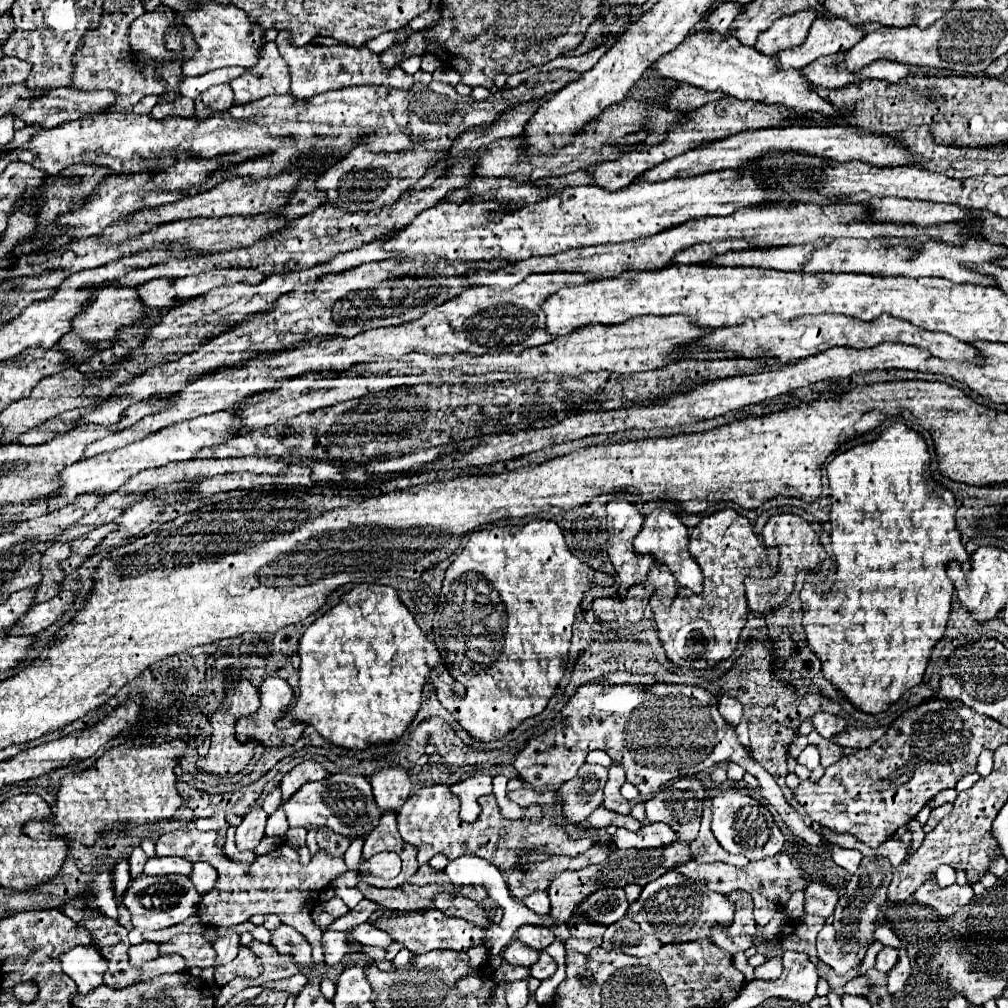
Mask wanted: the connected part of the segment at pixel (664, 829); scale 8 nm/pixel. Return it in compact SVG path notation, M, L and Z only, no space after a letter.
M654 822L654 824L646 824L638 832L618 828L618 832L614 834L614 840L618 842L618 848L622 848L622 850L628 850L628 848L650 850L650 848L664 848L664 846L676 842L676 832L672 832L672 828L668 828L668 824Z

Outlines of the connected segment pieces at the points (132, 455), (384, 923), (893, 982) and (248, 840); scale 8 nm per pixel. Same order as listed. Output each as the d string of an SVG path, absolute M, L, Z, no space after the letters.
M216 412L210 416L200 416L196 420L186 420L180 424L172 424L170 428L162 428L160 432L148 434L142 440L136 440L128 446L124 446L122 450L110 452L110 454L98 454L92 458L84 458L80 462L74 462L70 466L66 466L58 480L60 480L60 488L56 496L44 498L44 500L34 500L30 506L24 508L24 512L20 514L20 518L28 520L28 518L36 518L40 514L52 512L64 504L70 504L76 496L80 494L92 494L92 492L100 492L100 494L108 494L118 490L126 478L138 474L140 470L146 468L158 468L158 466L166 466L168 462L176 462L176 460L192 460L196 456L196 452L204 446L216 446L226 442L238 428L238 420L232 418L230 412Z
M428 910L428 912L416 912L416 914L404 914L404 916L392 916L392 918L378 918L376 920L376 926L380 930L386 930L396 944L388 946L386 952L388 952L388 960L393 960L400 950L400 946L404 944L410 952L414 954L426 954L434 948L440 948L440 950L456 950L456 952L466 952L468 948L472 946L478 946L478 944L484 944L488 938L486 934L490 932L492 928L492 922L488 922L486 926L476 926L472 922L466 922L466 920L460 920L460 918L450 918L450 916L444 916L442 912L438 910Z
M898 948L900 950L900 960L896 962L896 968L892 968L892 972L888 972L888 990L890 994L896 994L904 988L906 978L910 974L910 960L906 954L906 948Z
M252 808L244 818L242 824L236 828L236 844L240 850L254 850L258 842L264 838L268 814L262 808Z

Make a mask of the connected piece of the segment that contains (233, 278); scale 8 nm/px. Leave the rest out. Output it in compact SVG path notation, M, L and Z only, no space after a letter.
M216 268L212 272L202 272L196 276L186 276L186 278L176 278L174 288L176 288L176 300L184 302L196 296L208 294L212 288L224 286L224 284L234 284L234 282L248 282L248 284L258 284L264 280L262 272L256 272L256 268Z

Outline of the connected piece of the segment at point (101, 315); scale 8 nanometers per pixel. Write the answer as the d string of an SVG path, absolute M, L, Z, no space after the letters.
M104 286L98 288L96 292L92 292L92 298L88 300L88 308L84 308L84 312L80 312L80 316L76 316L76 320L72 320L72 332L76 332L76 336L80 336L86 344L96 346L96 342L106 342L106 340L114 340L114 332L120 326L128 326L134 324L136 320L142 318L142 302L136 294L136 288L124 288L124 286Z

